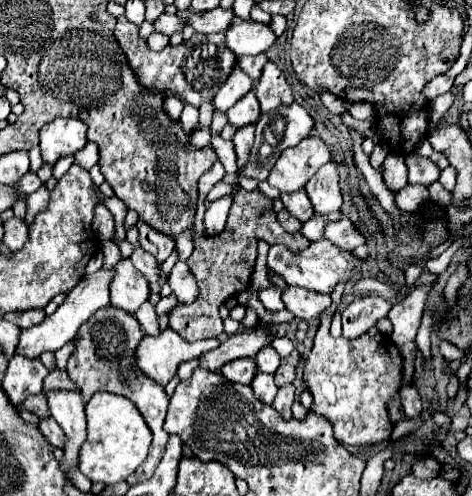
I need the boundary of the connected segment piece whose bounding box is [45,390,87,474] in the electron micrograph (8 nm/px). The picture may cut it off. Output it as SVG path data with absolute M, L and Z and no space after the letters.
M51 390L45 394L49 402L51 416L59 422L59 426L67 434L67 450L61 462L61 470L67 474L71 464L77 464L79 460L79 446L83 444L85 434L85 402L81 392L77 390Z

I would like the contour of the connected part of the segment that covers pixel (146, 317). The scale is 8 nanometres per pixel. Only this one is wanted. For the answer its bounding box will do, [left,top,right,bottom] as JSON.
[135,302,161,336]

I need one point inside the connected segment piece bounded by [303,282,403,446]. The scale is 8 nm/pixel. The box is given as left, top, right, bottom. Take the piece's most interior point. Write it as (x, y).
(351, 380)

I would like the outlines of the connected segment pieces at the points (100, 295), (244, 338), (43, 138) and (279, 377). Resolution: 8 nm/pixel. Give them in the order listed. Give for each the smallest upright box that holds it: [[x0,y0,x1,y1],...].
[[15,268,115,360],[201,326,275,370],[39,118,87,164],[275,362,295,388]]

